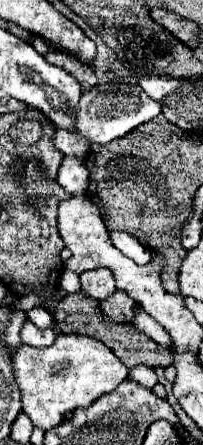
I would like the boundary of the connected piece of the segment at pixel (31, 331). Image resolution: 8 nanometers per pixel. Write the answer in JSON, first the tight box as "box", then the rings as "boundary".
{"box":[21,320,57,348],"boundary":[[[27,320],[21,328],[21,340],[23,344],[27,346],[35,346],[35,348],[45,348],[45,346],[51,346],[55,342],[57,334],[53,332],[53,328],[37,328],[31,320]]]}

